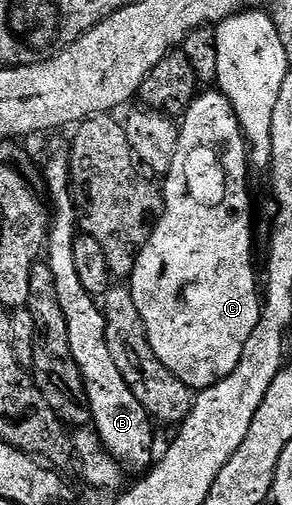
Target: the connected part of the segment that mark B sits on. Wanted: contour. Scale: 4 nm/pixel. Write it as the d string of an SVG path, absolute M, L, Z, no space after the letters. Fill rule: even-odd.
M64 140L50 145L46 166L42 173L46 176L46 189L54 204L54 213L49 214L49 236L45 252L49 255L48 264L52 279L56 279L56 299L60 299L60 311L64 311L68 323L68 347L72 347L72 359L80 367L84 387L90 404L92 428L102 441L102 445L112 454L123 470L142 469L146 471L156 460L154 453L155 422L150 412L132 395L132 387L124 383L124 375L116 367L116 362L108 348L108 327L102 306L84 286L76 271L76 259L72 255L75 239L80 235L78 209L74 206L74 190L70 184L70 147Z

